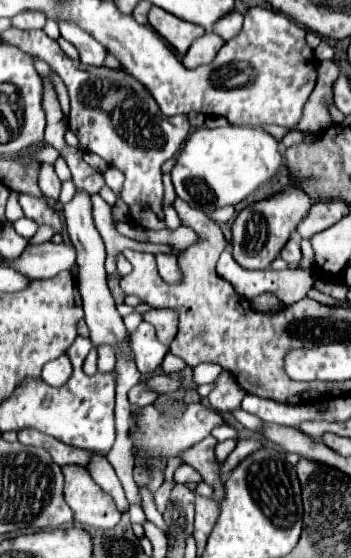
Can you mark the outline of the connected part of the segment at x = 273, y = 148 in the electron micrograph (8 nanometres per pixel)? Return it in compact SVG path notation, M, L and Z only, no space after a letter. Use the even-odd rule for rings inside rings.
M227 125L219 129L201 127L193 131L171 171L177 197L195 209L213 213L227 205L239 205L253 195L259 185L269 183L285 163L285 155L279 149L279 141L257 127Z

